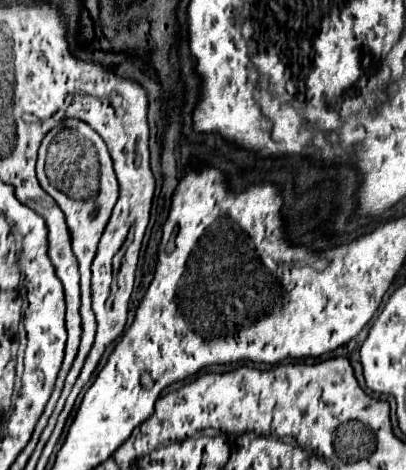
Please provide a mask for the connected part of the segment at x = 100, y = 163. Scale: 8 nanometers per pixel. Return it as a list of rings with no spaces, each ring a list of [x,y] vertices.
[[[66,119],[62,125],[54,127],[42,141],[38,151],[36,165],[38,181],[42,189],[60,205],[66,215],[66,223],[72,235],[74,255],[80,265],[80,291],[82,291],[82,307],[80,315],[86,321],[96,321],[92,311],[92,293],[90,293],[90,277],[92,277],[92,261],[98,251],[98,241],[104,235],[104,229],[110,221],[112,209],[118,201],[118,181],[112,167],[110,153],[106,149],[104,139],[86,123],[78,119]]]

